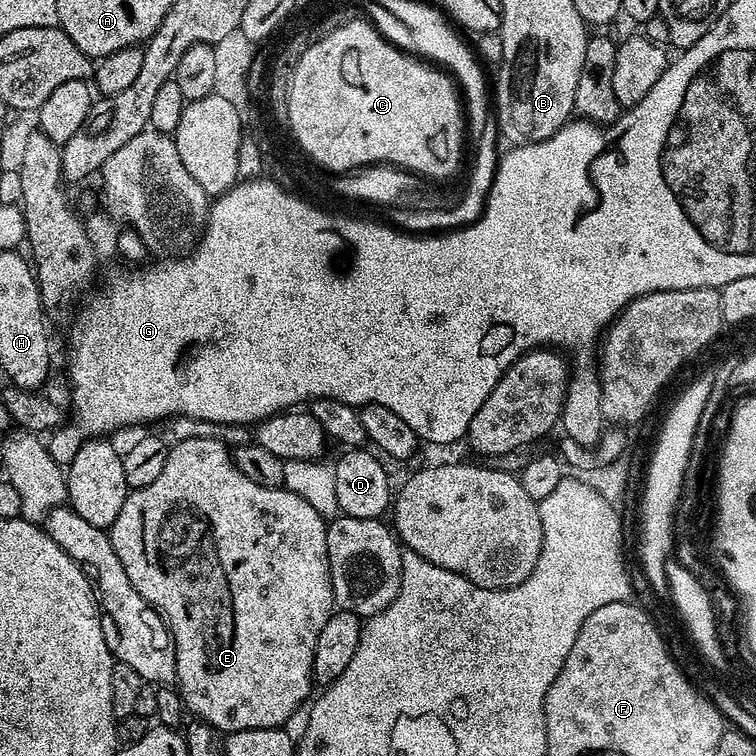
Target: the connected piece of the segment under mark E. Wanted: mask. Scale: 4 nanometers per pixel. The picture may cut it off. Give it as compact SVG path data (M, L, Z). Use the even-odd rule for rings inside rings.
M188 436L168 449L168 461L162 466L162 474L150 482L150 486L133 488L118 518L110 529L112 545L126 566L126 578L142 594L142 598L161 616L168 626L172 642L176 646L176 679L178 695L183 707L188 708L203 722L221 733L241 732L247 728L278 728L296 712L296 707L308 696L308 679L313 679L312 659L318 634L334 611L336 599L332 589L332 567L328 561L328 524L325 517L298 493L288 488L258 486L237 466L233 453L220 440L212 436Z

